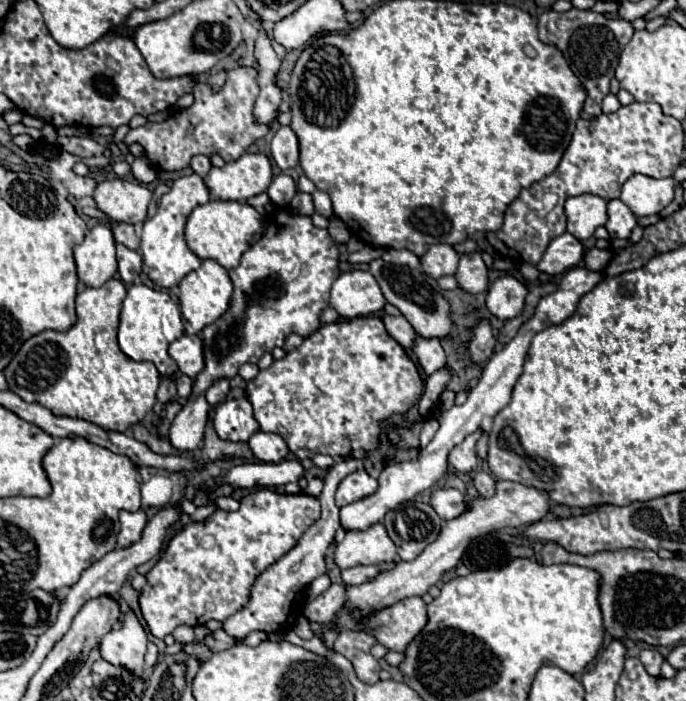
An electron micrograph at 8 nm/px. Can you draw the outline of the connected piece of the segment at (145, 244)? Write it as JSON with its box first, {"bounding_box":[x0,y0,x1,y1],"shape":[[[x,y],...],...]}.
{"bounding_box":[140,174,210,288],"shape":[[[198,174],[182,176],[172,184],[170,192],[166,196],[162,196],[156,216],[144,222],[142,246],[140,246],[142,260],[144,260],[144,272],[156,286],[162,286],[162,288],[178,286],[180,280],[188,272],[192,272],[200,266],[200,258],[186,246],[184,224],[186,224],[190,212],[194,210],[194,206],[206,204],[206,202],[210,202],[210,190],[208,190],[206,182]]]}

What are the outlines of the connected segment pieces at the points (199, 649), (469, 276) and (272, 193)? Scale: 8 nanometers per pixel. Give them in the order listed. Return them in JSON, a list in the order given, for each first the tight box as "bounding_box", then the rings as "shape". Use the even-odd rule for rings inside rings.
[{"bounding_box":[182,642,214,662],"shape":[[[188,642],[188,644],[184,644],[182,652],[196,658],[196,660],[200,660],[200,662],[206,662],[214,654],[214,650],[210,650],[204,642]]]},{"bounding_box":[456,254,488,294],"shape":[[[466,254],[460,258],[456,280],[464,292],[478,294],[484,292],[488,286],[488,268],[480,254]]]},{"bounding_box":[268,174,296,206],"shape":[[[278,174],[268,188],[270,200],[278,206],[288,206],[294,194],[296,194],[296,182],[288,174]]]}]

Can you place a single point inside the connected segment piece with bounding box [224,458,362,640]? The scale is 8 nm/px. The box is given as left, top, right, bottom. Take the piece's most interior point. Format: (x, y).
(276, 598)

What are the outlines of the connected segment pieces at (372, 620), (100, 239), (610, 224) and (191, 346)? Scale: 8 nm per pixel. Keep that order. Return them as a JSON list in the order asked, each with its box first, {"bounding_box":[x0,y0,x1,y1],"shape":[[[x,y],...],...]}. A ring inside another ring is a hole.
[{"bounding_box":[362,596,426,652],"shape":[[[418,596],[404,598],[402,602],[362,620],[364,628],[372,630],[382,646],[396,652],[404,652],[426,622],[426,604]]]},{"bounding_box":[74,224,116,288],"shape":[[[96,224],[84,238],[82,244],[74,248],[74,260],[78,266],[78,278],[86,288],[100,288],[108,282],[116,266],[116,242],[110,226]]]},{"bounding_box":[606,200,636,240],"shape":[[[610,200],[608,202],[608,222],[606,222],[610,240],[628,238],[634,226],[636,226],[636,216],[628,210],[628,206],[622,200]]]},{"bounding_box":[170,334,204,378],"shape":[[[184,334],[182,338],[174,340],[170,344],[170,356],[174,358],[174,362],[178,364],[180,372],[194,378],[204,362],[202,362],[202,340],[196,334]]]}]

